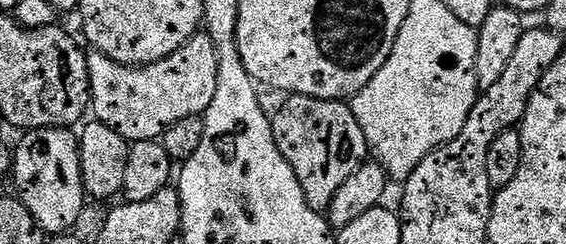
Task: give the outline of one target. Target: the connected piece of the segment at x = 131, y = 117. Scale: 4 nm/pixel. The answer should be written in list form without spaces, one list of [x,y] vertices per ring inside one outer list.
[[[204,33],[191,36],[175,53],[158,63],[149,63],[146,67],[126,67],[124,63],[116,63],[111,57],[96,49],[85,56],[89,70],[89,97],[91,111],[95,119],[105,123],[115,133],[119,133],[130,144],[148,139],[160,140],[165,130],[175,121],[183,121],[183,117],[204,116],[211,105],[211,97],[215,97],[215,81],[219,75],[219,57],[215,53],[215,45],[211,37]]]

